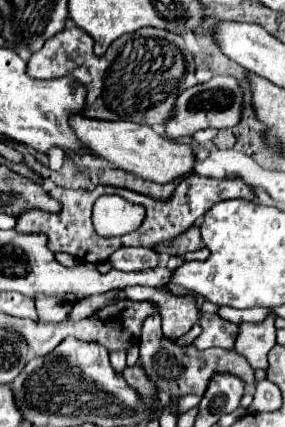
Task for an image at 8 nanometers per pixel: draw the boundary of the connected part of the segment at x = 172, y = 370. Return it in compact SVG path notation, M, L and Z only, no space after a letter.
M149 315L143 321L139 349L141 349L139 363L141 363L143 371L147 371L147 377L155 383L155 387L163 399L177 399L177 397L185 397L189 393L201 397L212 376L218 372L237 375L246 385L254 385L256 382L254 370L248 361L245 357L237 355L235 351L227 351L227 349L219 349L219 347L197 351L197 347L193 347L193 345L179 347L173 339L165 339L165 335L161 331L159 315Z

